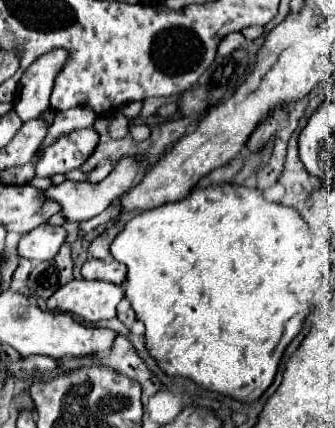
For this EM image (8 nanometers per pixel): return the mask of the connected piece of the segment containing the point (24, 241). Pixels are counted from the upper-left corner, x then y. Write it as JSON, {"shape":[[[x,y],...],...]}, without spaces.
{"shape":[[[43,224],[33,228],[31,232],[21,234],[17,252],[21,258],[27,258],[31,262],[43,262],[57,254],[61,244],[65,242],[65,230],[61,226]]]}

